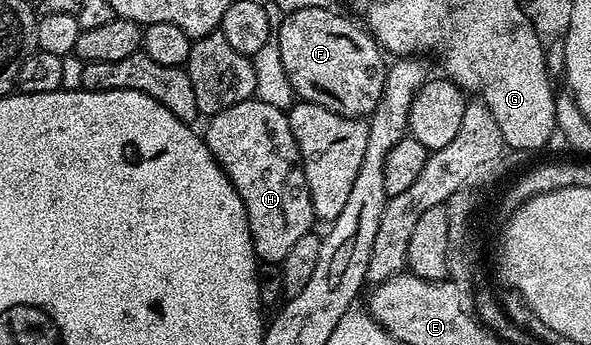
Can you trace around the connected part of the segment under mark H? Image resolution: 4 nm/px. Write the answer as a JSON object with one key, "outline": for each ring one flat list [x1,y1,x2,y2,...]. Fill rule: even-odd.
{"outline":[[252,98,208,117,207,124,209,125,203,131,204,142,217,159,217,165,235,186,239,198,243,198,247,222,253,235,253,247,257,249,258,257,266,264,281,264,287,254,291,254,295,242,306,236,315,224,311,194,301,165,295,134,291,134,288,115,282,109]]}

